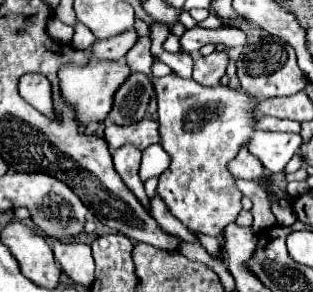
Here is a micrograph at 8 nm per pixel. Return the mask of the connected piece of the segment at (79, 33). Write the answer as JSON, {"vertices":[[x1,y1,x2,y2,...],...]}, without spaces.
{"vertices":[[81,22,75,26,75,33,72,39,73,46,79,50,86,50,95,42,96,38,92,32]]}

